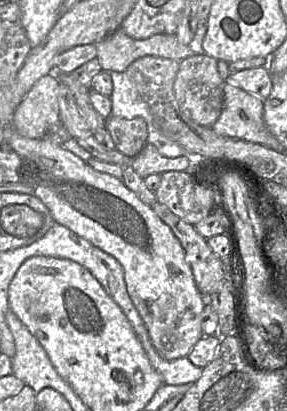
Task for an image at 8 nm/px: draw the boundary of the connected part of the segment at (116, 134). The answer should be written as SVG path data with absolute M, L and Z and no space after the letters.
M111 115L105 128L110 133L115 149L134 158L147 144L147 126L142 118L125 119Z

